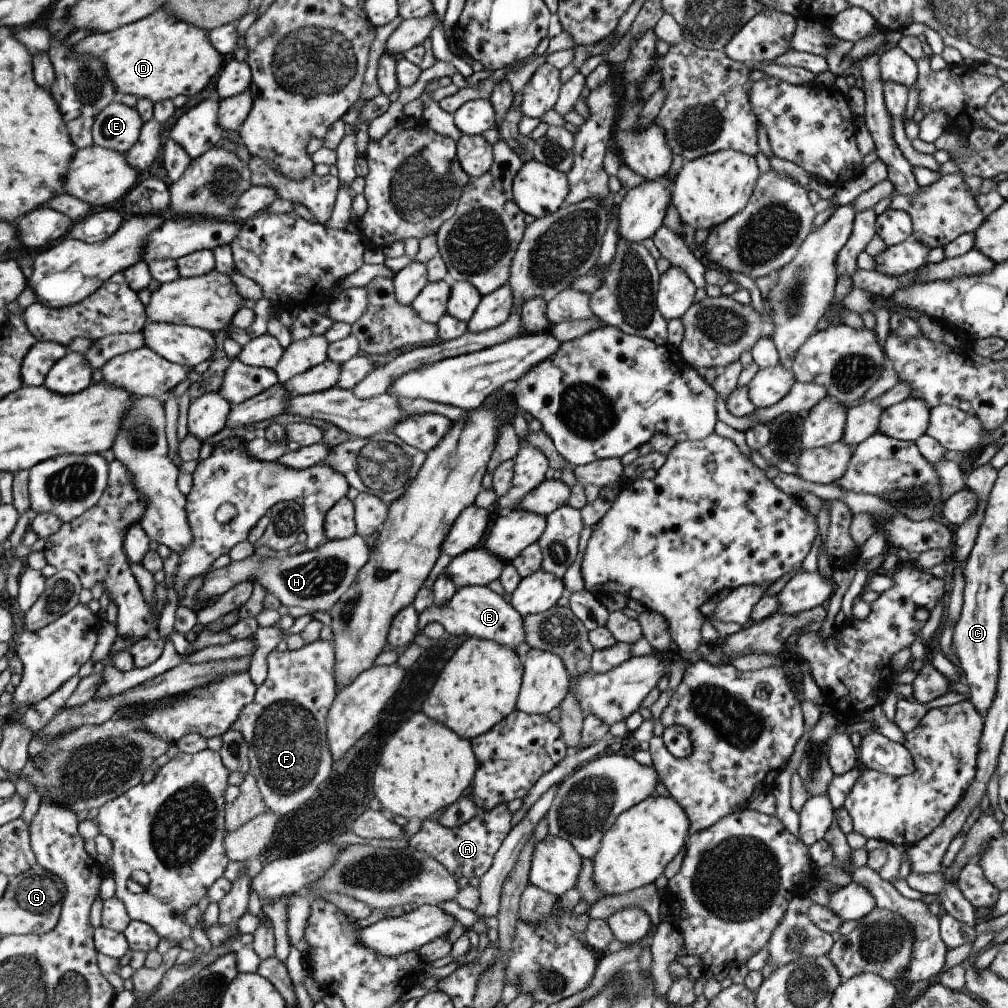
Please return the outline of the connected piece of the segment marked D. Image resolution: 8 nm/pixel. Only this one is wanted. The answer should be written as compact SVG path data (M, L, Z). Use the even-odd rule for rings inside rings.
M157 9L141 20L104 33L89 33L73 48L76 53L88 54L104 62L104 69L118 95L133 94L136 97L148 98L152 103L165 99L171 100L177 94L186 97L199 94L222 67L222 55L209 42L206 29L180 21L163 9Z

